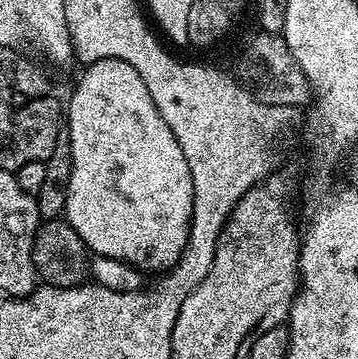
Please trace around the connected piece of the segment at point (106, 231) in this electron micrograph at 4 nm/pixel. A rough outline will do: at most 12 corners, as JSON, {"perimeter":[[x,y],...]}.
{"perimeter":[[140,74],[70,96],[64,219],[91,253],[165,273],[194,187]]}

